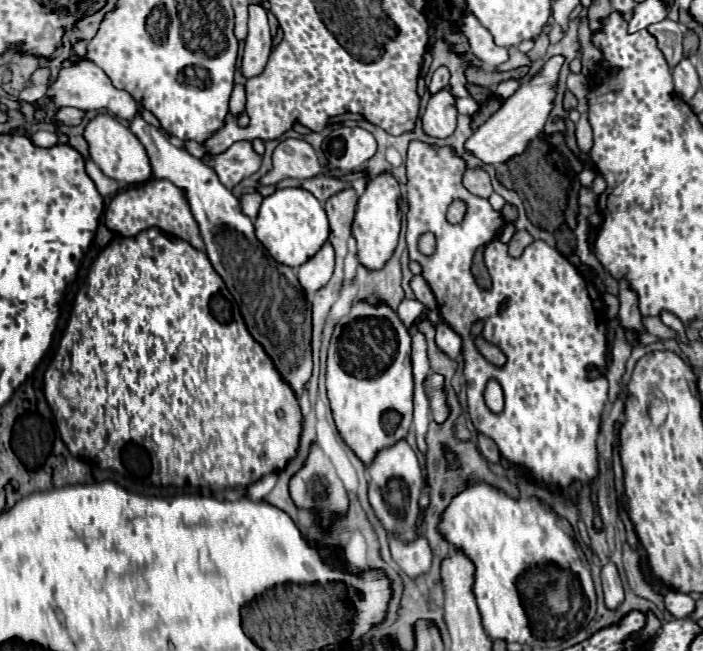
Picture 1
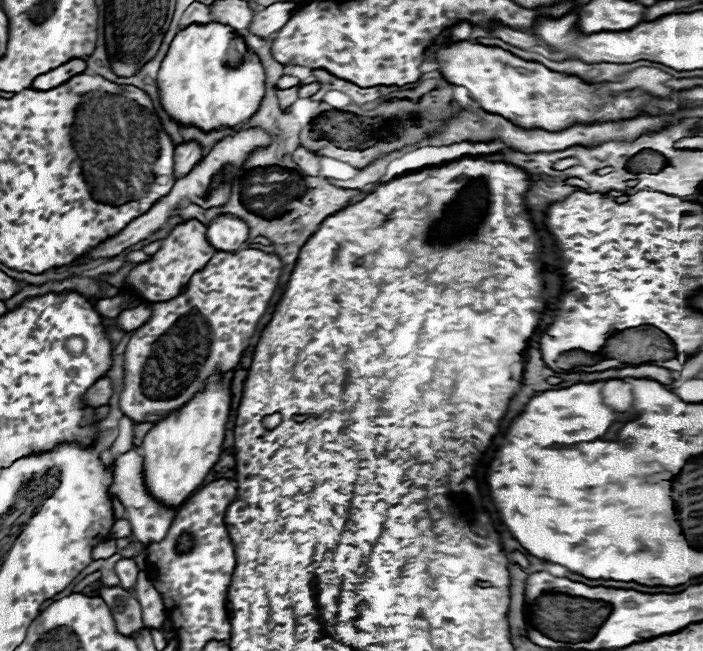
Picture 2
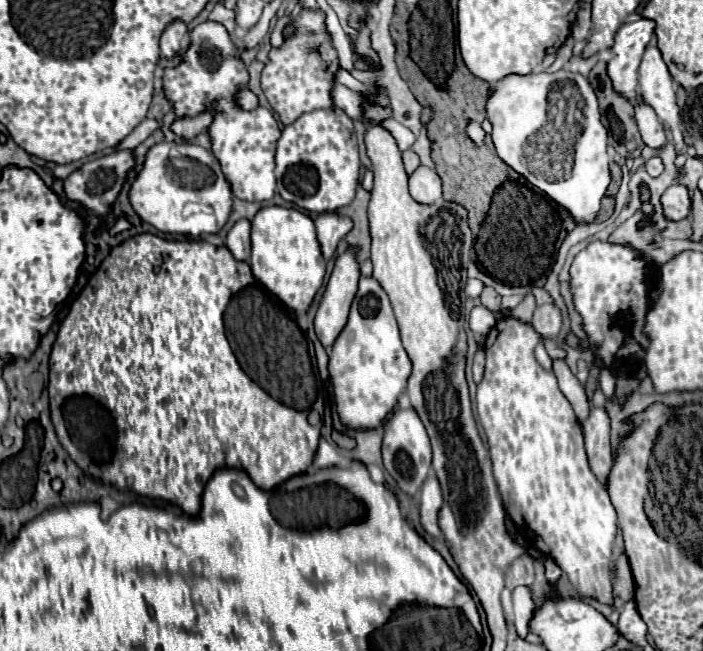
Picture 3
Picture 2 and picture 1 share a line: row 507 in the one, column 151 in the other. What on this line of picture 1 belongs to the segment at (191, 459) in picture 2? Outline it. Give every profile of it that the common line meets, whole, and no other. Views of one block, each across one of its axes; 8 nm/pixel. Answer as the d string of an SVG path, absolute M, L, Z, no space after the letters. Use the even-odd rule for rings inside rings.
M98 114L94 120L88 122L84 138L90 144L90 158L108 178L114 178L120 184L144 184L152 178L152 166L142 142L130 132L128 126L120 124L114 116Z

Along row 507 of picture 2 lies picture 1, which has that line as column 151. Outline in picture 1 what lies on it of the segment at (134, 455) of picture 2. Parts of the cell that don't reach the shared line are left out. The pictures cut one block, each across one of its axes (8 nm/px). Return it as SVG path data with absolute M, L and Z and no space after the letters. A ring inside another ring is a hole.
M140 112L130 122L130 130L146 148L152 176L160 180L170 180L184 192L190 212L200 228L204 252L208 254L214 270L222 276L230 294L238 302L250 334L256 338L256 342L264 346L268 356L276 362L282 378L300 396L302 386L312 374L312 318L308 312L308 302L304 300L304 290L296 278L296 270L290 266L282 266L268 256L266 248L254 236L252 220L242 214L240 200L220 182L212 166L194 158L186 150L172 146L170 140L156 126L148 124Z

